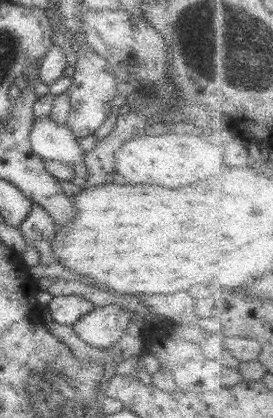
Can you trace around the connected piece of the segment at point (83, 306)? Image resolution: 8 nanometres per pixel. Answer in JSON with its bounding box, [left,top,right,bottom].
[47,295,96,326]

